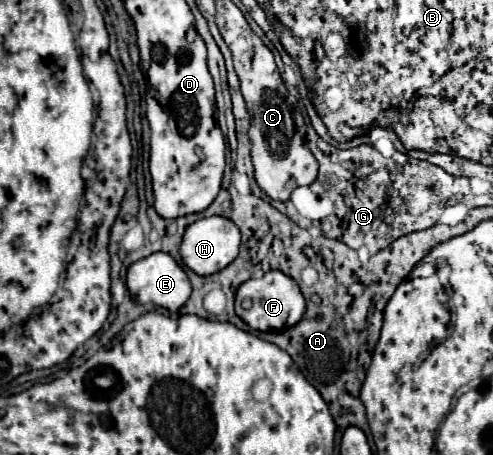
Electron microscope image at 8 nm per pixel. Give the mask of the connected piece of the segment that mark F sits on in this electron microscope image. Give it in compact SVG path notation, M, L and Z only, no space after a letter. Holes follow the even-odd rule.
M268 271L262 277L248 279L240 289L236 291L236 315L248 323L250 329L256 331L284 331L292 325L296 325L304 315L304 297L300 293L298 283L284 275L282 271ZM250 299L252 307L242 309L242 301Z

